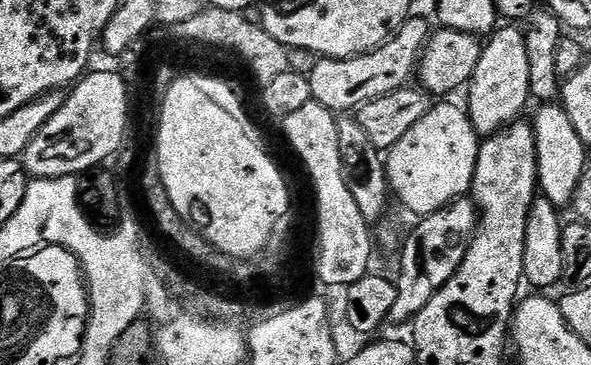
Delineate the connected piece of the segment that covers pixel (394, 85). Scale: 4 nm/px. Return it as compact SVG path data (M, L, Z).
M409 18L386 43L372 52L345 60L317 59L312 72L307 73L312 99L334 114L352 114L366 102L386 98L386 94L394 94L400 88L409 87L411 80L408 79L417 75L420 55L429 39L430 27L427 22Z

